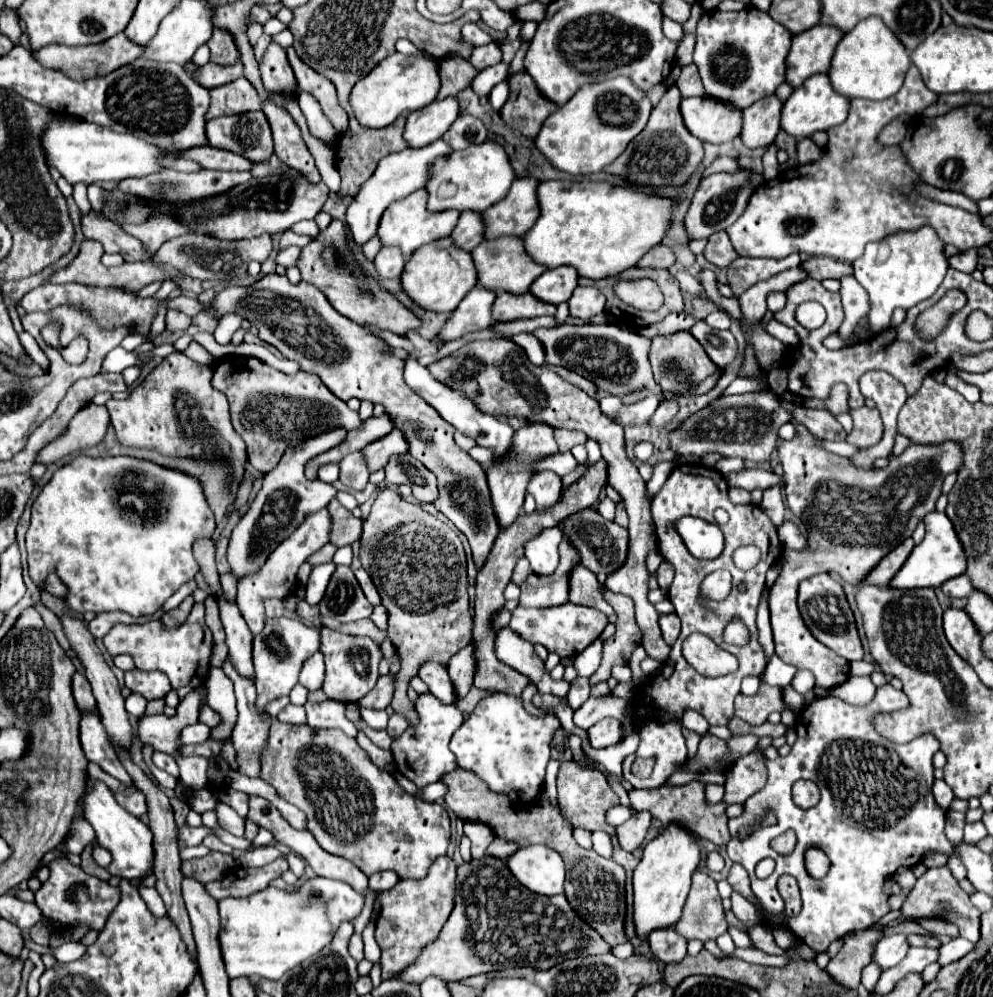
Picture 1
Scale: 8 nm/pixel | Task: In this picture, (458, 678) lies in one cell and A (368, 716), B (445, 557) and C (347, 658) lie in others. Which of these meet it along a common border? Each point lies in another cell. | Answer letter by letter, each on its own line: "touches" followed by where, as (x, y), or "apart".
A: apart
B: touches (457, 652)
C: apart

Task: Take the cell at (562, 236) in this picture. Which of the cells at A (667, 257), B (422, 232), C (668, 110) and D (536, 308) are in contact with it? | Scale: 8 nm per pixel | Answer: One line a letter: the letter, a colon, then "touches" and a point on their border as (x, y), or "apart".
A: touches (649, 250)
B: apart
C: touches (634, 184)
D: apart

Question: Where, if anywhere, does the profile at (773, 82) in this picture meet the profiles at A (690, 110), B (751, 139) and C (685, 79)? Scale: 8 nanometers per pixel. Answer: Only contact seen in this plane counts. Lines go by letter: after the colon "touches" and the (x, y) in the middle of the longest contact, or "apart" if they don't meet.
A: touches (724, 101)
B: touches (758, 100)
C: touches (700, 78)

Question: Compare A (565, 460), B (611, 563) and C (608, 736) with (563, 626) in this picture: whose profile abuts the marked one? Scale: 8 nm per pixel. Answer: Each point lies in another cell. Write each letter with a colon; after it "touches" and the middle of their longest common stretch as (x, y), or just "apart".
A: apart
B: apart
C: apart

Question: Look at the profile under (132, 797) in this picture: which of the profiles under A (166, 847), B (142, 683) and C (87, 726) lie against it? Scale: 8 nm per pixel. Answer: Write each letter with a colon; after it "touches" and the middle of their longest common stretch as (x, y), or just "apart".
A: touches (144, 795)
B: apart
C: touches (109, 774)

